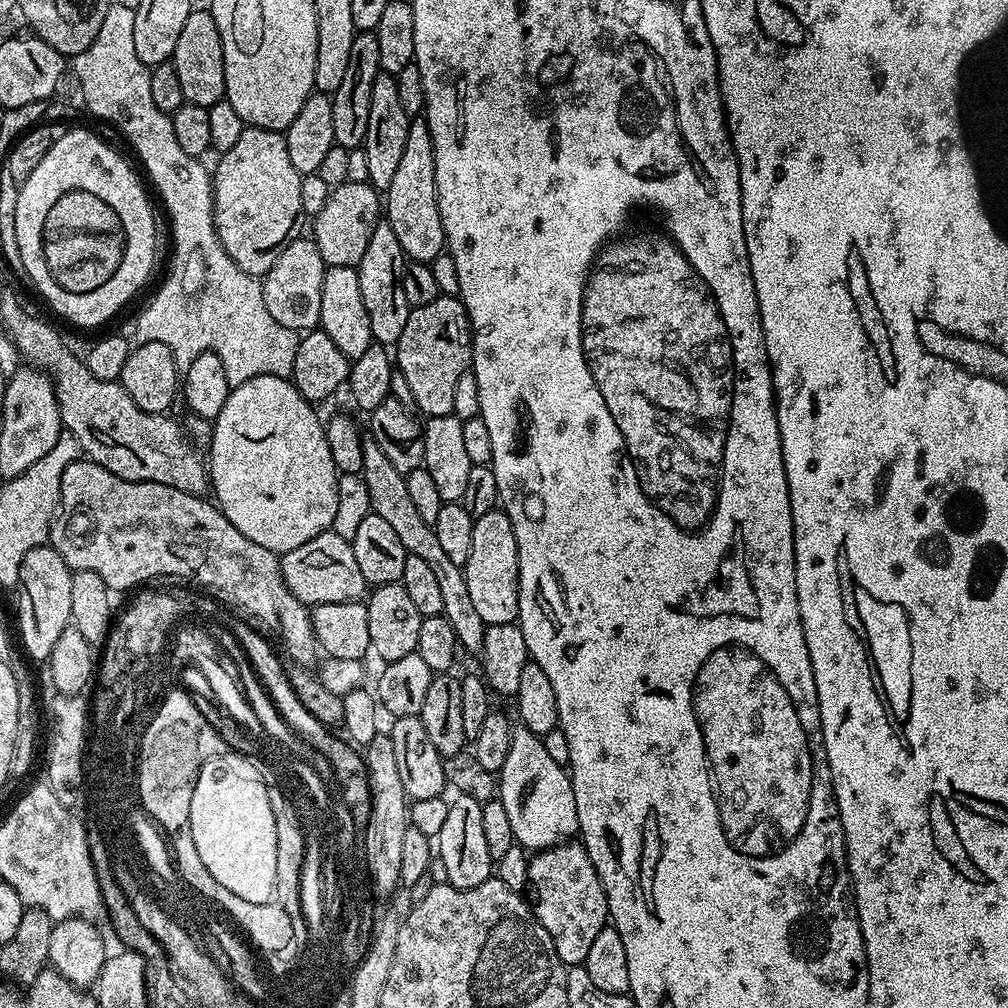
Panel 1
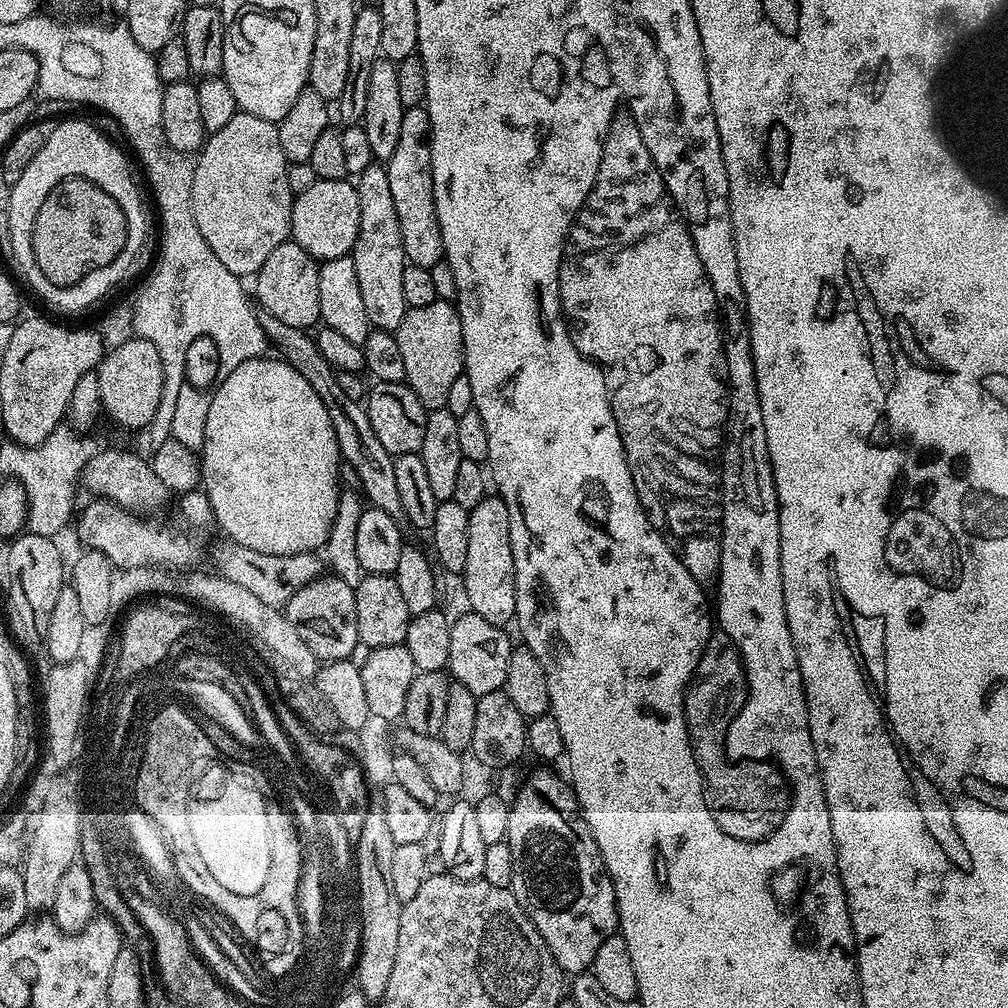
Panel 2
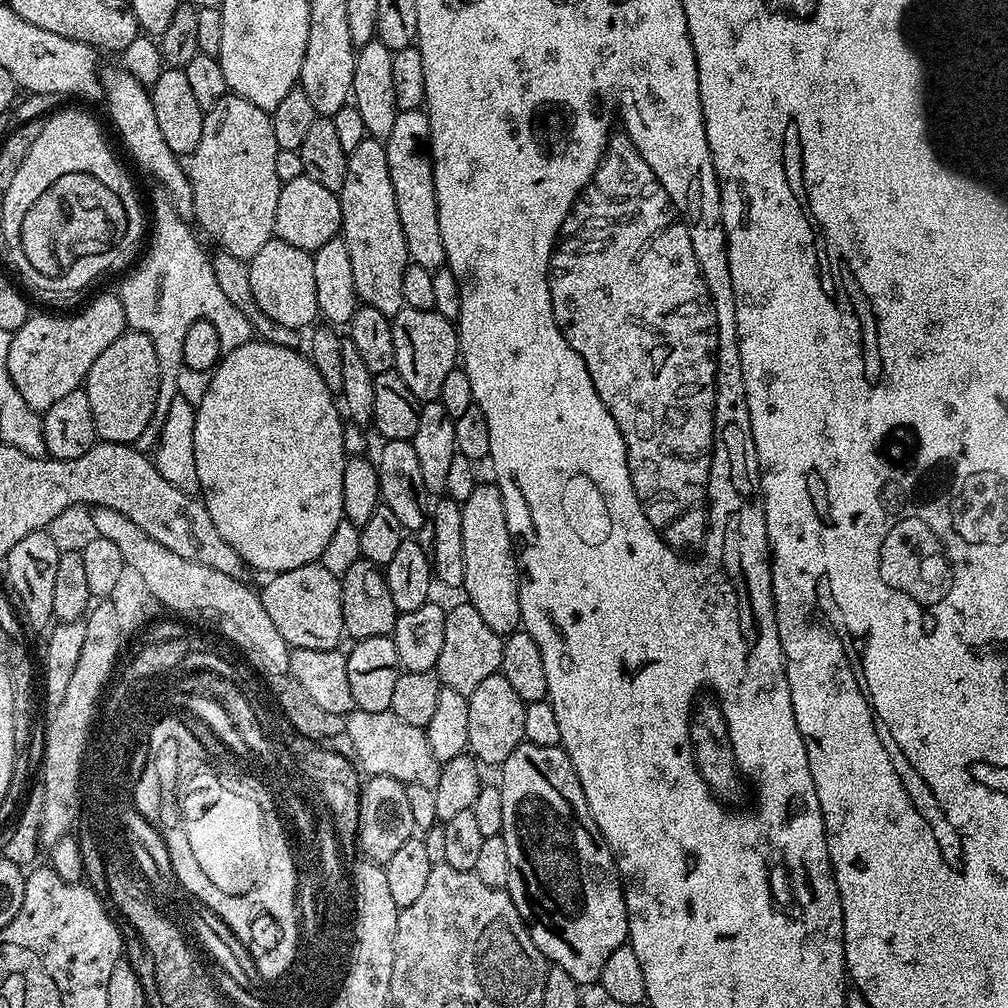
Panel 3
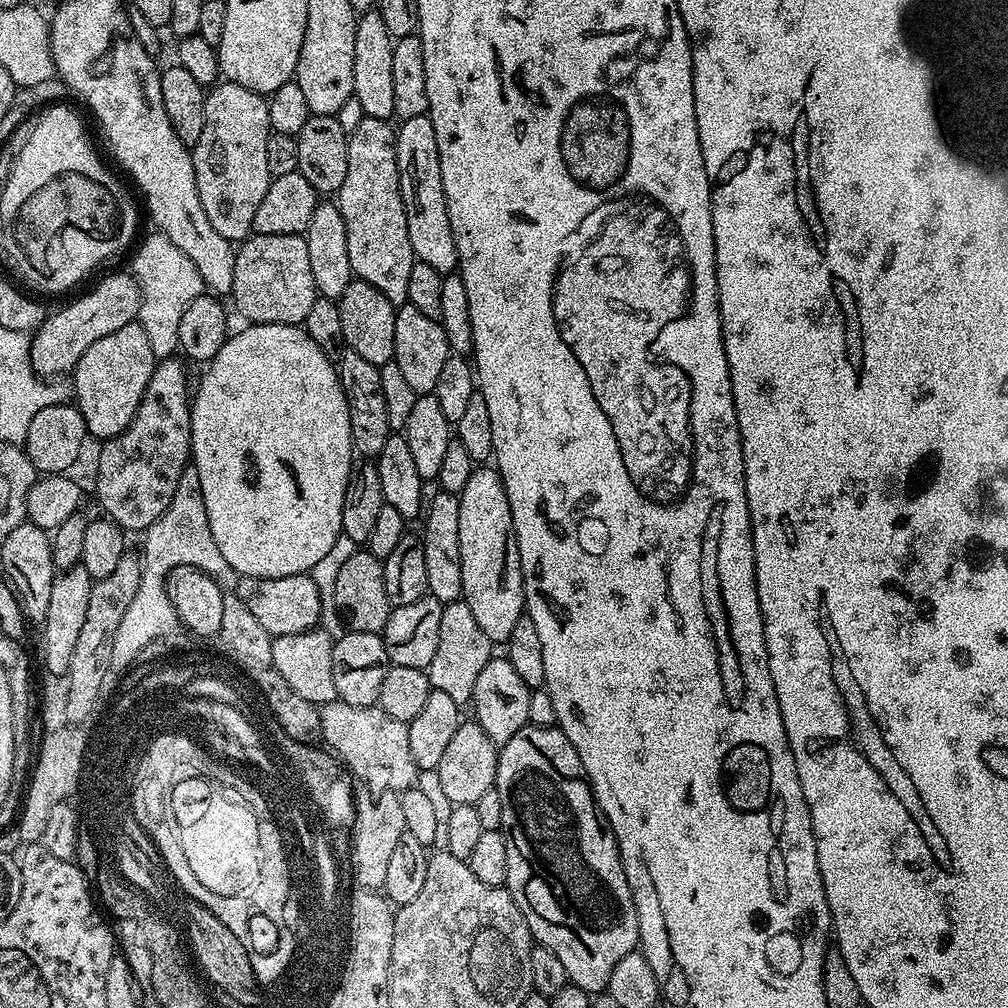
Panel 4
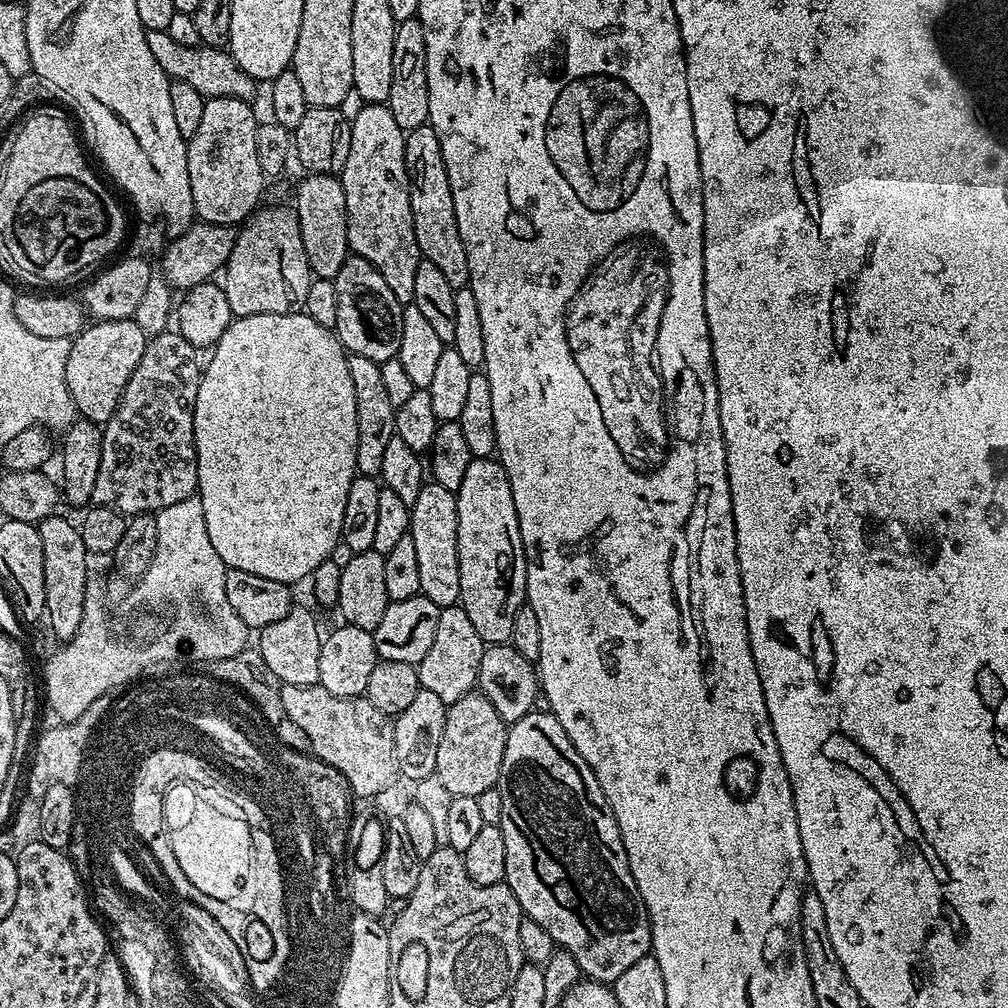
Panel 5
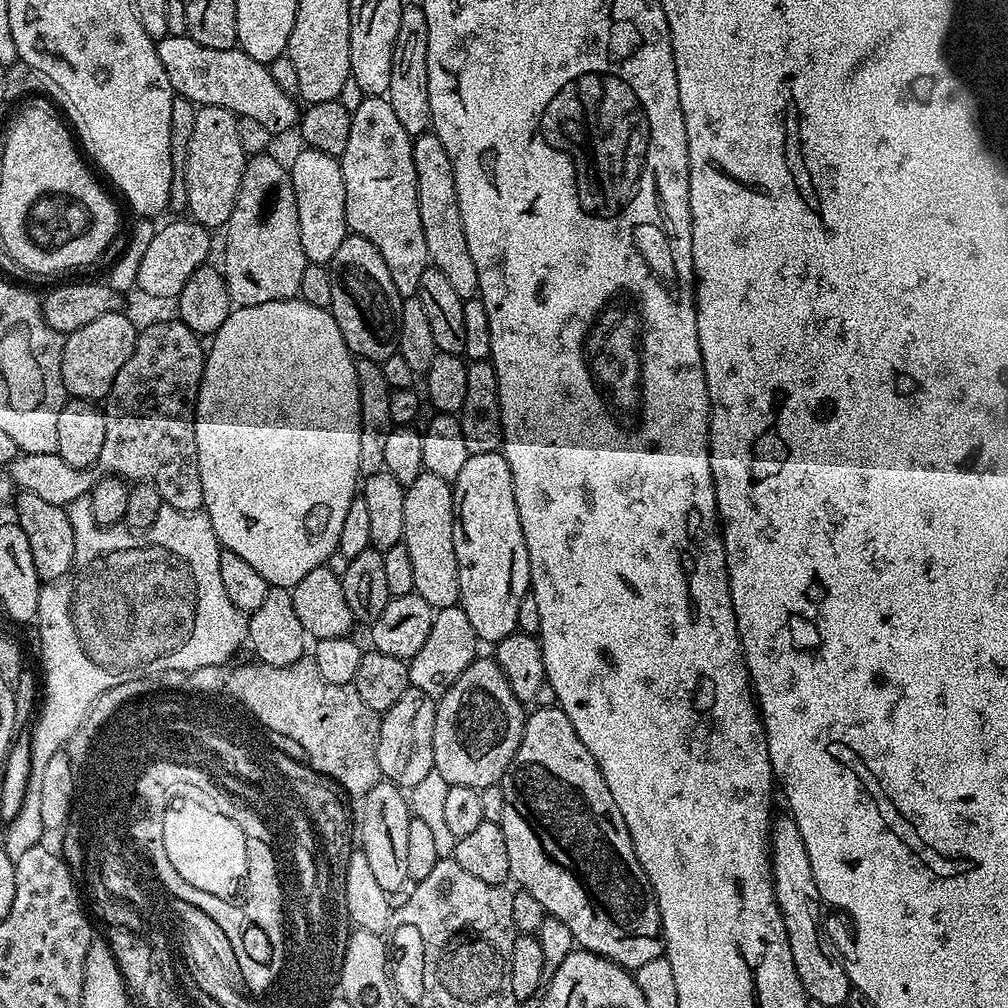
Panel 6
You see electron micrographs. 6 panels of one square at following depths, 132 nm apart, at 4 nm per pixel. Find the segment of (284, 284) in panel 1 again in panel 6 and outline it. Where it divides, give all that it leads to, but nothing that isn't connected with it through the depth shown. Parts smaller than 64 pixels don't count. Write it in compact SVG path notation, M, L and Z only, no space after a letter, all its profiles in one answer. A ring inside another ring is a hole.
M271 154L253 155L245 163L240 179L240 189L236 195L236 205L226 225L228 245L224 248L224 268L222 275L228 286L231 303L236 306L261 304L271 300L291 300L299 293L304 273L304 251L300 241L296 192L292 188L289 169L284 168Z

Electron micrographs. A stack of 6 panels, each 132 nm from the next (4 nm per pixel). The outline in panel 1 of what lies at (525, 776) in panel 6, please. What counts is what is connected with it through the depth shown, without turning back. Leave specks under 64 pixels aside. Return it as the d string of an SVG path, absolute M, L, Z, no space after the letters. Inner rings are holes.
M565 842L539 849L528 861L526 896L536 921L544 927L546 934L550 934L562 963L565 966L583 965L594 938L598 938L598 930L606 927L610 920L604 887L583 843Z

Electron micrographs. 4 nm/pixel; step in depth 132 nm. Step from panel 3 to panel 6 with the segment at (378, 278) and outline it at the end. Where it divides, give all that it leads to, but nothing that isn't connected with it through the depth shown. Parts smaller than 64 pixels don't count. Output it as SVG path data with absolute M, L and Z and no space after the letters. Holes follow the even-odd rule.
M369 96L352 113L350 138L344 155L339 157L340 173L344 176L344 219L357 236L365 236L380 251L392 272L392 281L402 298L412 298L420 291L420 279L429 267L428 247L422 230L420 203L416 197L416 167L412 157L413 137L398 122L398 114L384 96Z

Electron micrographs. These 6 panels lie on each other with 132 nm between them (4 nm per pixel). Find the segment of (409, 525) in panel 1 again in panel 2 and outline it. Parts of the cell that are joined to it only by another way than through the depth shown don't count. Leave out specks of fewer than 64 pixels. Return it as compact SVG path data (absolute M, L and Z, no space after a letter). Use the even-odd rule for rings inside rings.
M263 310L257 311L256 317L262 330L268 335L268 343L277 348L279 355L287 360L310 386L314 386L314 394L322 398L322 406L326 406L326 414L330 414L330 422L334 422L334 434L338 438L338 446L343 463L354 466L360 479L358 488L363 499L378 510L386 510L396 520L405 519L402 506L402 494L398 494L398 482L394 482L394 458L378 442L378 434L374 434L374 426L370 426L367 407L361 401L346 398L340 385L337 369L333 368L326 358L322 358L322 350L318 350L315 339L303 328L291 328L286 322L278 322L274 314Z

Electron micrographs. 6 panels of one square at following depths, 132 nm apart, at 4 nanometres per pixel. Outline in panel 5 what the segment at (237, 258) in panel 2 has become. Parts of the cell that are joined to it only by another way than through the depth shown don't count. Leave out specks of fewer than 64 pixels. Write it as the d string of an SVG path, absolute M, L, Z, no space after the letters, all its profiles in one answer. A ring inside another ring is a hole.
M213 96L205 99L202 123L198 134L188 141L188 169L190 170L190 194L196 207L195 215L206 224L243 225L261 203L266 177L258 164L256 129L258 118L253 105L242 98Z

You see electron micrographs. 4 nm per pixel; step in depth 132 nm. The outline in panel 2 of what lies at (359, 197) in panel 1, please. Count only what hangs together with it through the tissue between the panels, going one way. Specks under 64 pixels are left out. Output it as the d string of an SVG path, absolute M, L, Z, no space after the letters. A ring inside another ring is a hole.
M317 179L304 192L295 195L291 208L290 238L318 262L344 257L357 241L359 215L355 185L347 179Z

